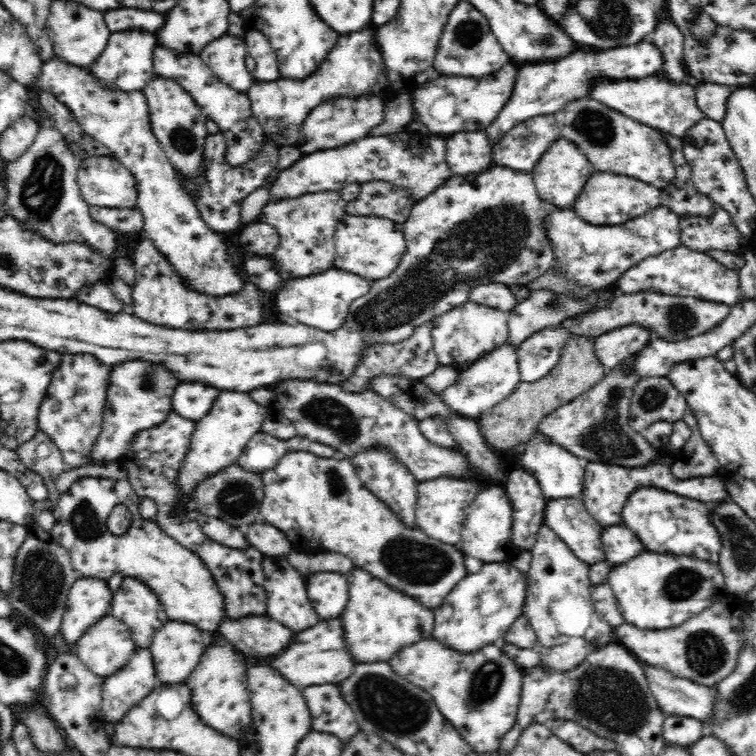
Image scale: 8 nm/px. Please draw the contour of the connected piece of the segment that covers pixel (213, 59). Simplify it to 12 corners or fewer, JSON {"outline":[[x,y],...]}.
{"outline":[[226,34],[199,56],[224,84],[246,93],[245,37]]}

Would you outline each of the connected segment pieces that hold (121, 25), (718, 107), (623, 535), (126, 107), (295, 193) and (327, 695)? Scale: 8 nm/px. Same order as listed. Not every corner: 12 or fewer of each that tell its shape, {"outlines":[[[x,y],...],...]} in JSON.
{"outlines":[[[118,8],[103,12],[110,34],[134,28],[155,33],[165,13]],[[698,83],[695,99],[704,116],[721,122],[731,88]],[[624,524],[603,527],[604,558],[624,564],[645,550]],[[60,55],[36,86],[138,181],[143,238],[196,293],[246,282],[152,132],[142,91]],[[407,131],[302,154],[271,202],[380,180],[422,200],[451,177],[446,141]],[[334,684],[301,692],[314,731],[346,743],[361,731]]]}

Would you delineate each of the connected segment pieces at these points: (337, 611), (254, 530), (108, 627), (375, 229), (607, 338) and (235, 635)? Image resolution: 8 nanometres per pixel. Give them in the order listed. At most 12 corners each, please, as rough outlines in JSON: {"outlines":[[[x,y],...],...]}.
{"outlines":[[[318,572],[305,579],[322,618],[338,618],[348,604],[347,576]],[[270,524],[243,530],[250,546],[265,556],[286,556],[292,544]],[[110,614],[73,654],[94,674],[121,670],[137,652],[130,627]],[[346,213],[335,267],[390,276],[408,250],[402,224]],[[628,324],[595,337],[595,353],[611,371],[656,338]],[[226,614],[217,631],[258,658],[282,653],[292,630],[266,615]]]}

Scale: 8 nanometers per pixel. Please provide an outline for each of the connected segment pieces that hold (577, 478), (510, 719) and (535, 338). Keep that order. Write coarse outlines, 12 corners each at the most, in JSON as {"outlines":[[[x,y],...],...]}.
{"outlines":[[[534,432],[519,453],[547,499],[580,497],[586,460]],[[430,636],[389,664],[474,752],[499,751],[525,669]],[[546,328],[517,348],[521,380],[546,376],[570,338]]]}

